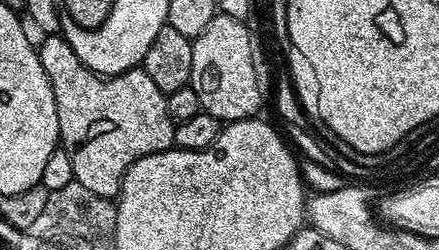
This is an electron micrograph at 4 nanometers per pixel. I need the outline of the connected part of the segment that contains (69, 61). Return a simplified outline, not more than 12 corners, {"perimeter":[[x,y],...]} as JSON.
{"perimeter":[[64,35],[37,53],[73,178],[116,197],[136,160],[174,147],[140,67],[100,76]]}

